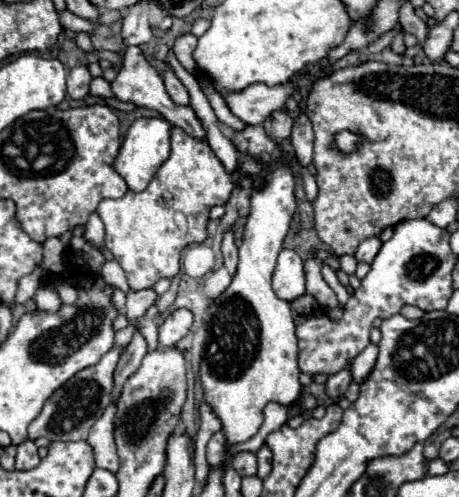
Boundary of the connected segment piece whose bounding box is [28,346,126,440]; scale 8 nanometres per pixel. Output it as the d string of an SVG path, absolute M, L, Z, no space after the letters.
M114 346L110 352L102 356L96 366L80 370L72 376L64 386L60 386L44 404L40 416L28 426L28 438L36 440L40 436L48 440L86 440L94 422L104 414L108 404L112 402L112 388L114 388L114 370L124 354L126 346Z

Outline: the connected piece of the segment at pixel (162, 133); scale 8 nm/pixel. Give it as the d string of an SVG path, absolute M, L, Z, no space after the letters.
M138 118L132 122L122 142L120 154L114 162L114 168L126 180L130 190L142 192L152 180L152 176L156 174L156 170L160 168L160 164L170 156L170 132L172 132L172 124L162 118Z

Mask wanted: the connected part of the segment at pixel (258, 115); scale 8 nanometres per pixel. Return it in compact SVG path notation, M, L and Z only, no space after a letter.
M284 82L278 86L252 84L242 92L226 94L226 102L240 120L246 124L262 124L272 112L284 110L286 100L298 90L296 82Z

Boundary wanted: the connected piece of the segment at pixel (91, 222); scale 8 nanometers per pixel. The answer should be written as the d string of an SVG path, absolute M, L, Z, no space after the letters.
M96 212L88 218L88 222L86 222L86 226L84 226L84 238L86 238L86 242L89 242L92 246L102 250L102 254L104 254L106 260L112 260L112 258L114 258L114 256L104 248L104 224L102 224L102 220L100 220L100 216L98 216Z

